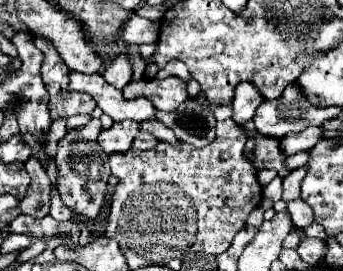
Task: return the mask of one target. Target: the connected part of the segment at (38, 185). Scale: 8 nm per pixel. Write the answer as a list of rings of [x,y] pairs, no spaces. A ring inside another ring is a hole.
[[[30,155],[24,165],[32,183],[26,197],[20,199],[20,211],[34,219],[42,219],[48,215],[50,209],[50,179],[44,171],[42,161],[36,155]]]

